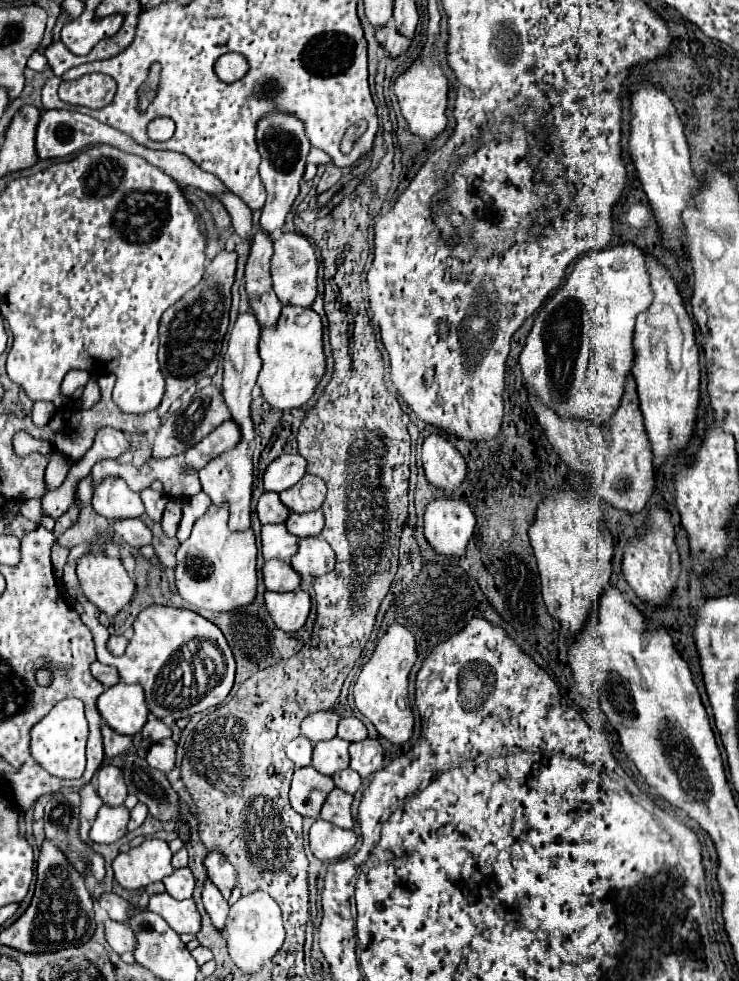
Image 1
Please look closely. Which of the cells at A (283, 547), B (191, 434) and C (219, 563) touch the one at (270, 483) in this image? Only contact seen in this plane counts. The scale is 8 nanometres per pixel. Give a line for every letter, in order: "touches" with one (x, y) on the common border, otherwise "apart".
A: apart
B: apart
C: apart

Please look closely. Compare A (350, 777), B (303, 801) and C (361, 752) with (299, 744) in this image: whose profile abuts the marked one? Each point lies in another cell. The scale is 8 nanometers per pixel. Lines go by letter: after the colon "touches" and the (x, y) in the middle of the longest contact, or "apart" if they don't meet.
A: apart
B: touches (302, 766)
C: apart

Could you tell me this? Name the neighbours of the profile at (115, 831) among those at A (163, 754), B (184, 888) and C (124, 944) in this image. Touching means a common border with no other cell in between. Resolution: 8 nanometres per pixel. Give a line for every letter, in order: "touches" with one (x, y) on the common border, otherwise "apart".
A: apart
B: apart
C: apart

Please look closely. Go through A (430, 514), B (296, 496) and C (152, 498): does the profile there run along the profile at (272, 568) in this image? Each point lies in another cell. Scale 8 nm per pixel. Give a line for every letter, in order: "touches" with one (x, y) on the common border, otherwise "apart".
A: apart
B: apart
C: apart

